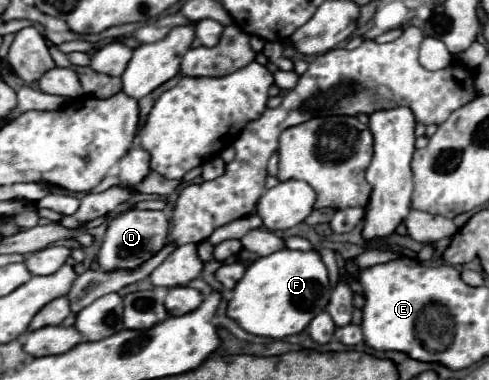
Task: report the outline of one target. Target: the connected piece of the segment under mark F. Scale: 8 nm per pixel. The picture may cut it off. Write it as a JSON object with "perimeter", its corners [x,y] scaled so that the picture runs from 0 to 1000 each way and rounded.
{"perimeter":[[[562,661],[513,692],[501,724],[476,755],[476,782],[464,797],[464,829],[505,876],[554,892],[616,876],[632,845],[652,829],[677,782],[669,703],[644,661]]]}

